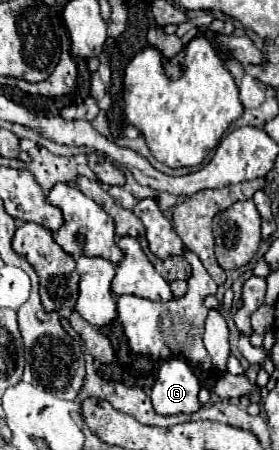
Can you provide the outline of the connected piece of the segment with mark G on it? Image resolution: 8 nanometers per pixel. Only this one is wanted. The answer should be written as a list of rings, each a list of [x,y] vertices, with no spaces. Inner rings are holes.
[[[169,358],[161,364],[151,390],[153,408],[161,414],[193,414],[199,410],[199,388],[189,364],[183,358]]]

